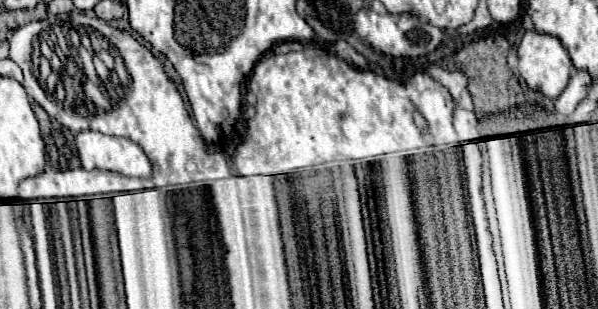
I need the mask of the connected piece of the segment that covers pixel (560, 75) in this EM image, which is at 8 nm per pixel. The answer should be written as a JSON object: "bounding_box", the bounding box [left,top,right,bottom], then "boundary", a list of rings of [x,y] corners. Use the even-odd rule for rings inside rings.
{"bounding_box":[517,31,573,99],"boundary":[[[527,31],[519,49],[517,49],[517,55],[519,55],[519,77],[533,91],[539,91],[551,99],[561,95],[561,91],[569,83],[569,73],[573,69],[573,63],[569,59],[569,53],[565,51],[565,45],[555,35],[547,35],[547,33],[539,33],[539,31]]]}

